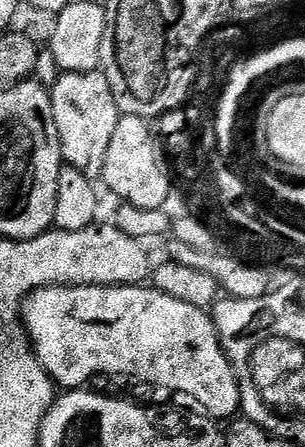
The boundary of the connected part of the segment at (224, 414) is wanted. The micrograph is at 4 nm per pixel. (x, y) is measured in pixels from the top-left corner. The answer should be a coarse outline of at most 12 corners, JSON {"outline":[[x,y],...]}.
{"outline":[[60,284],[22,323],[53,385],[135,378],[231,421],[205,309],[155,287]]}

